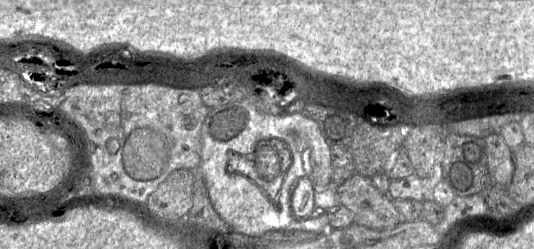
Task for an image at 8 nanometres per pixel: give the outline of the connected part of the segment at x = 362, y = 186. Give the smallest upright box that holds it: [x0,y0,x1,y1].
[337,174,403,230]

